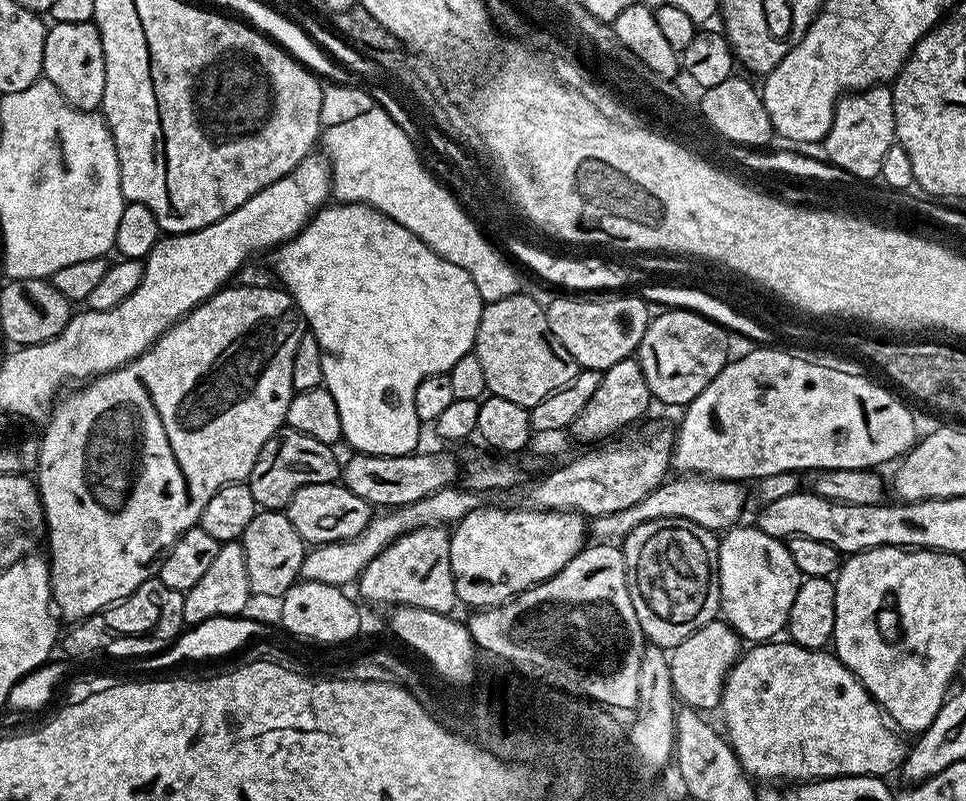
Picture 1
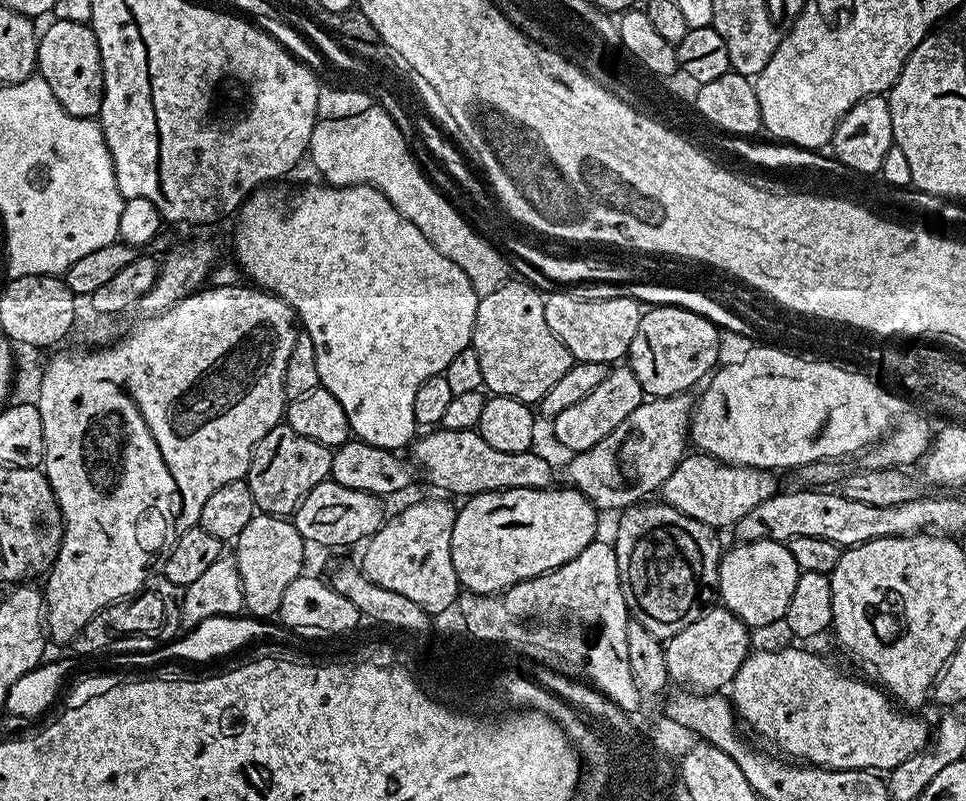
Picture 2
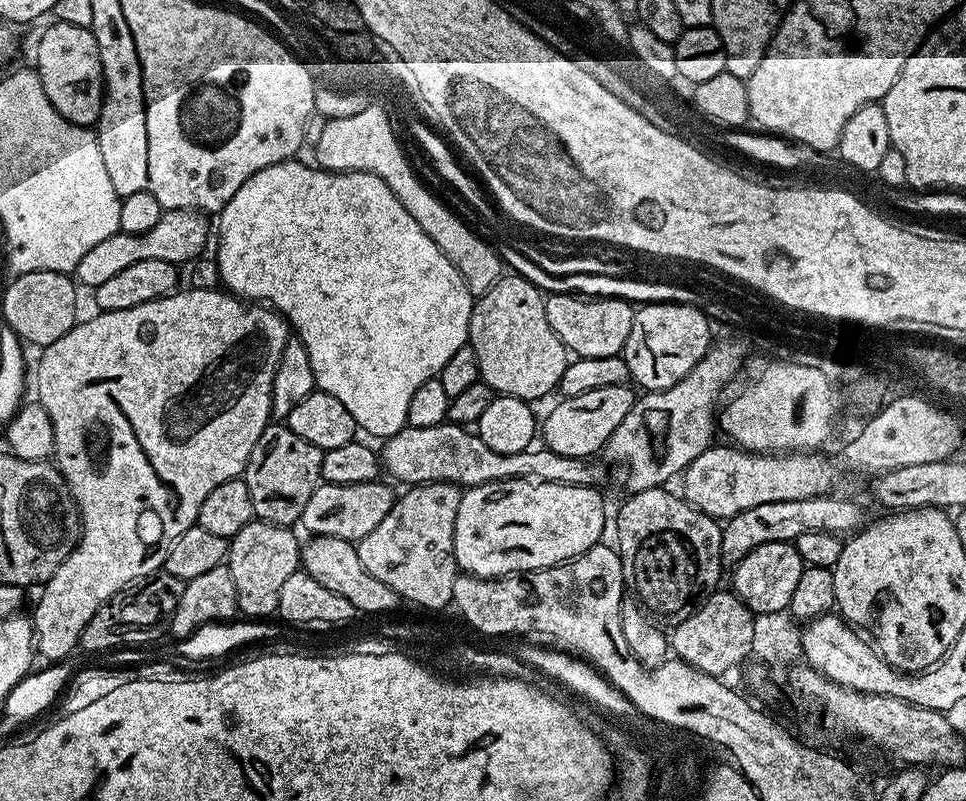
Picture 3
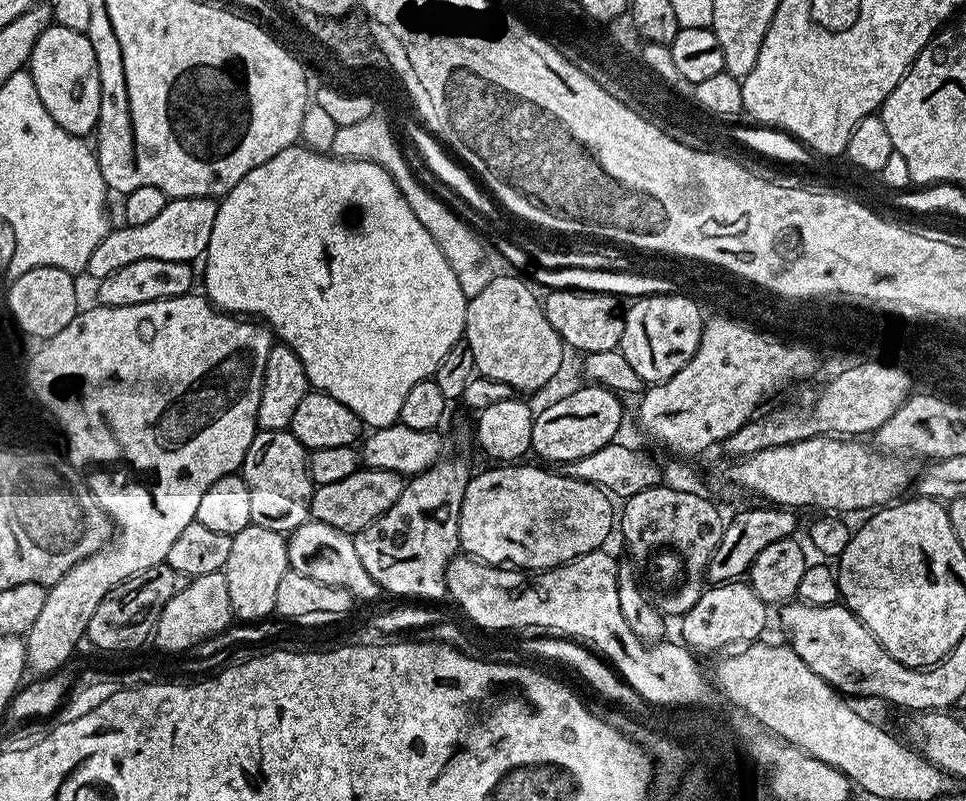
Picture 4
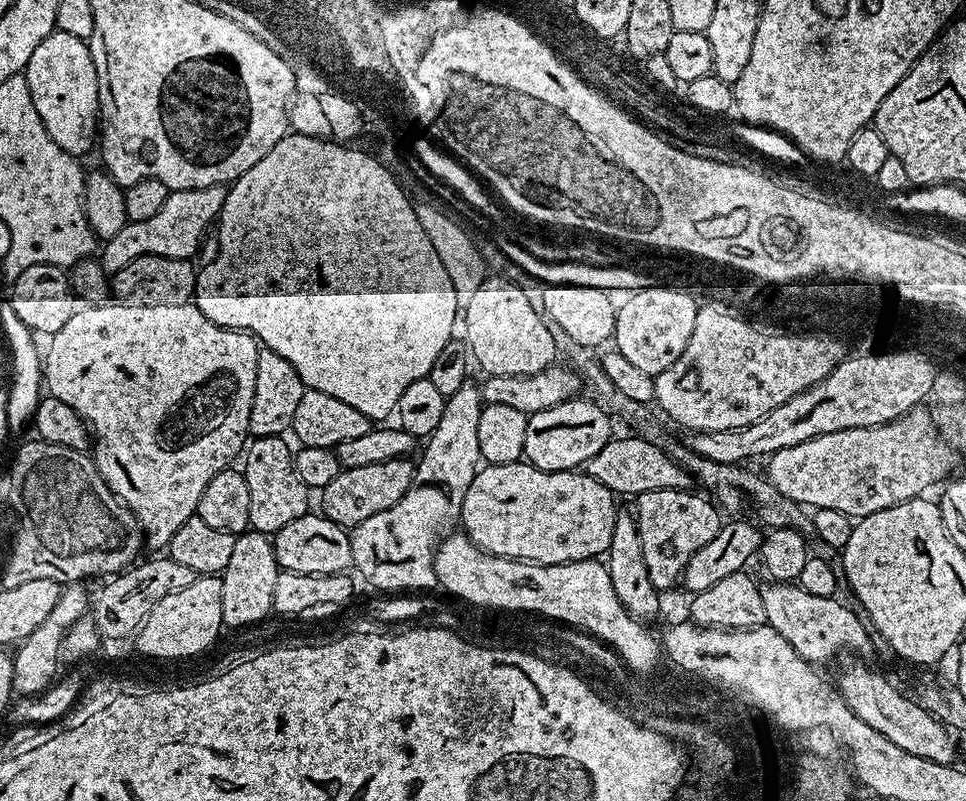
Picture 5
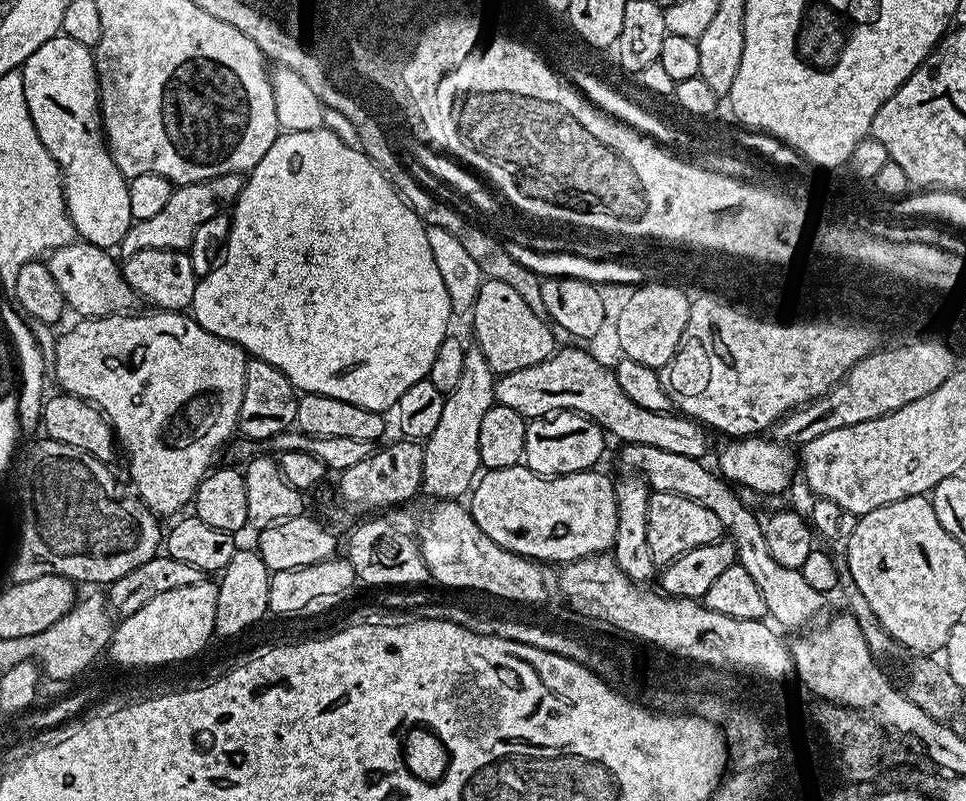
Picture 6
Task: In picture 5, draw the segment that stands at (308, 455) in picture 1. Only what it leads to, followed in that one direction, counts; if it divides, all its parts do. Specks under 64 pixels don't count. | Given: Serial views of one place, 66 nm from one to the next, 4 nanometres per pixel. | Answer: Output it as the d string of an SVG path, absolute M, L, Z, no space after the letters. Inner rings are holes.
M257 436L243 453L242 471L246 486L250 486L250 528L253 532L275 534L294 518L309 515L310 490L298 478L293 449L288 449L284 436Z

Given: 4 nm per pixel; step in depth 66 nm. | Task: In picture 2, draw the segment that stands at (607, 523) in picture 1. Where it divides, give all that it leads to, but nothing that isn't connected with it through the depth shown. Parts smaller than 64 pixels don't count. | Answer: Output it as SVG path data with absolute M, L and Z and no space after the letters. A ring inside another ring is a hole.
M703 454L685 455L680 465L666 478L659 488L663 503L674 506L682 514L690 518L698 518L706 526L717 530L731 529L739 520L746 518L758 502L766 502L766 498L776 495L778 485L771 471L763 468L743 468L737 464L723 464L712 456Z

